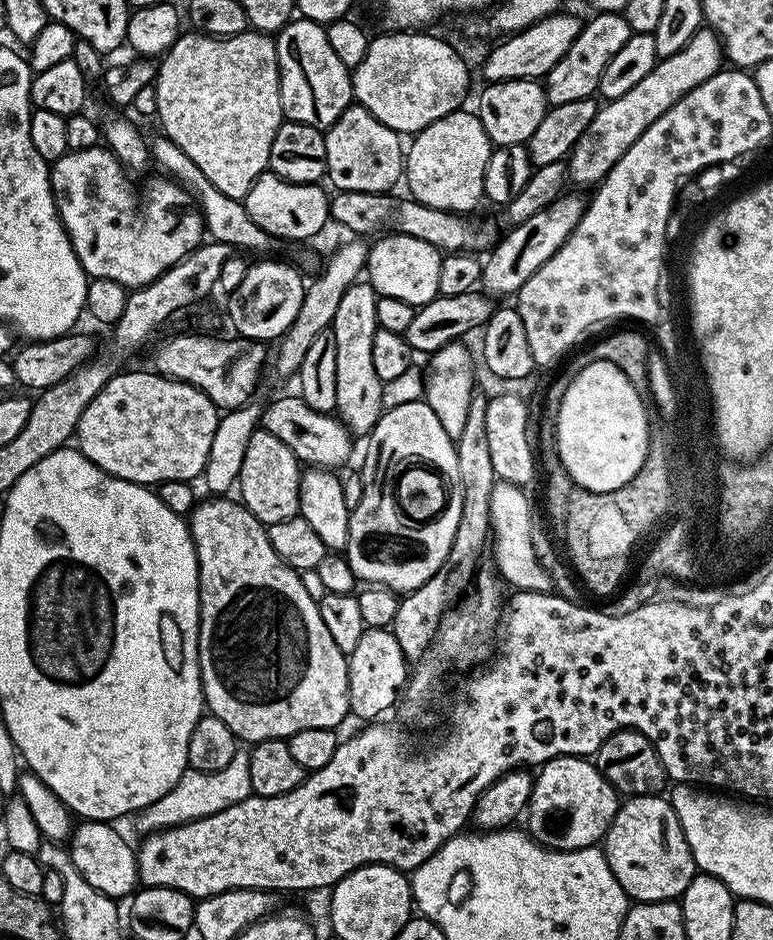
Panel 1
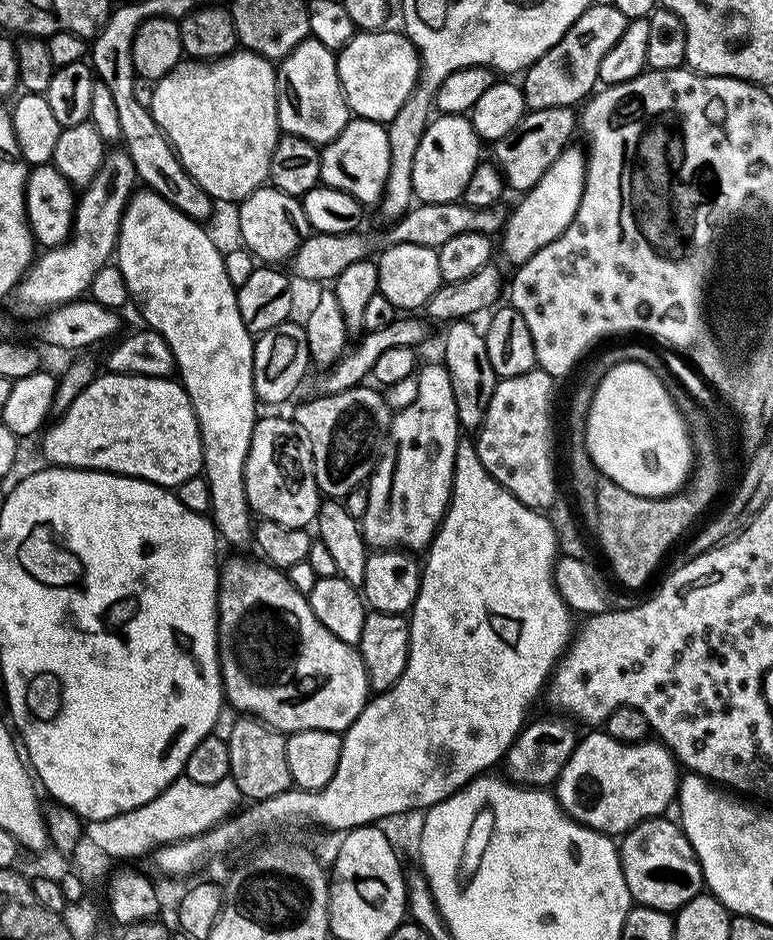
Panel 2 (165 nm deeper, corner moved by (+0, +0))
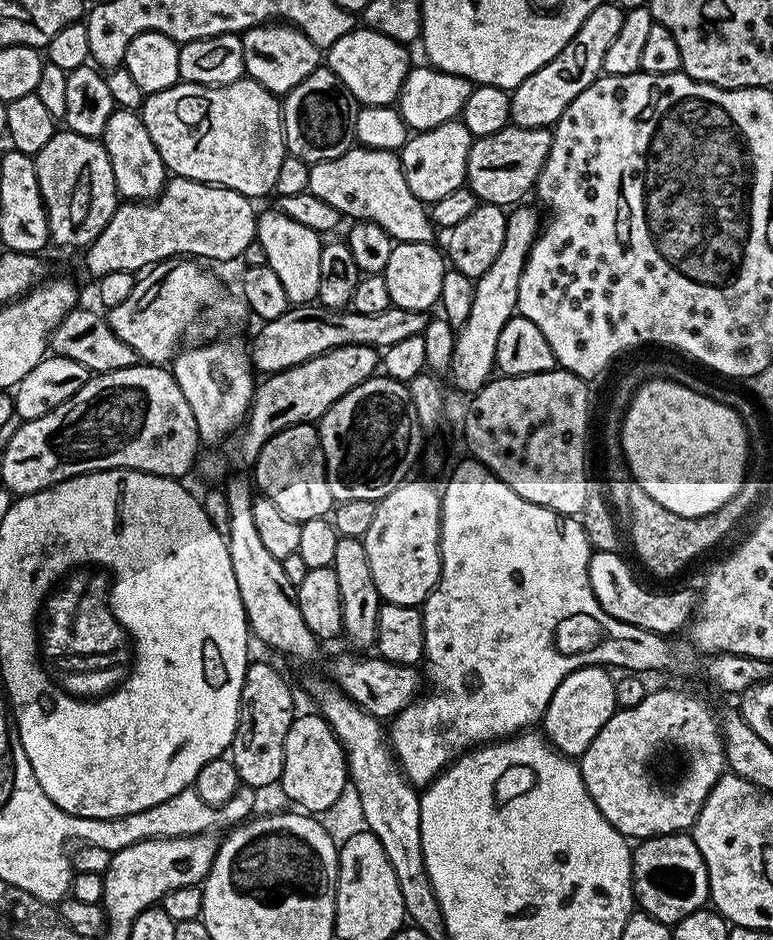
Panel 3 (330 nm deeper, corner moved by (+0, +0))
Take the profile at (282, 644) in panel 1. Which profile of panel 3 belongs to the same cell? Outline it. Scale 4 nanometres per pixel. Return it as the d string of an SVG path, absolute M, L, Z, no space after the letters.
M340 656L333 662L330 676L336 687L347 694L359 708L369 712L381 722L387 721L406 706L410 706L422 692L422 687L420 688L422 672L419 667L411 664L395 664L379 658L359 660L356 656Z

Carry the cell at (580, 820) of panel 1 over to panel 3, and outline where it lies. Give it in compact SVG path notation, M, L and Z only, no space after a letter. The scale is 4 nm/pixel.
M660 688L657 692L656 689L649 691L648 696L642 698L642 702L638 702L638 706L617 710L610 718L610 722L606 722L606 726L602 726L602 730L598 730L598 738L594 738L594 742L590 742L587 750L579 756L578 763L582 774L582 782L586 786L590 798L594 798L594 806L598 806L602 818L606 818L606 822L610 822L610 826L614 826L614 830L618 830L625 838L636 836L637 841L646 840L650 836L670 836L687 833L695 824L698 814L710 794L710 790L716 785L718 778L725 775L726 772L724 738L721 725L718 723L718 716L716 720L715 714L698 697L691 696L688 692L679 692L676 688Z

